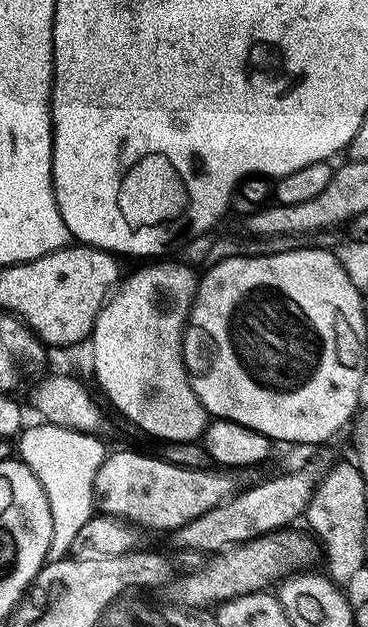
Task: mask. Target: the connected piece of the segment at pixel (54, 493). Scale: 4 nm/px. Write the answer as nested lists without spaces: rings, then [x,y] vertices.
[[[37,423],[31,427],[26,426],[20,432],[17,455],[35,473],[36,479],[47,493],[52,515],[52,537],[46,562],[51,563],[70,554],[73,538],[95,513],[95,477],[98,476],[99,465],[103,465],[107,447],[100,443],[98,436],[83,434],[69,427],[55,426],[54,423]]]

